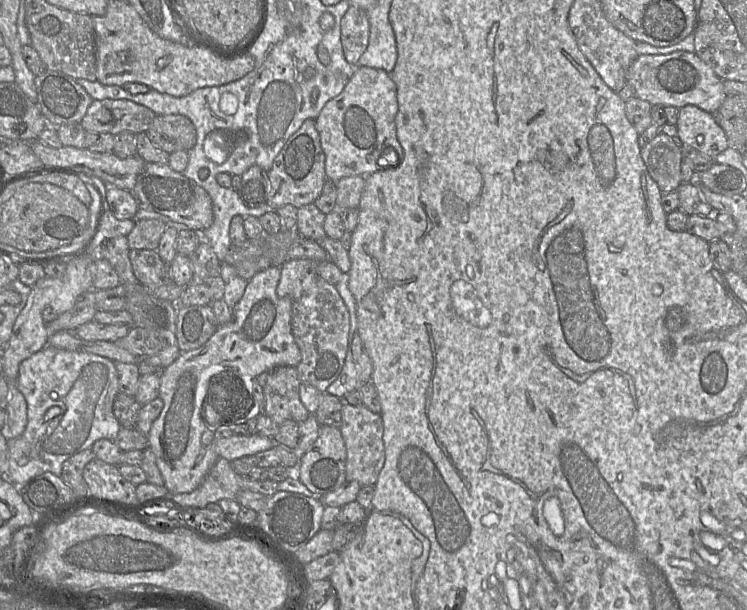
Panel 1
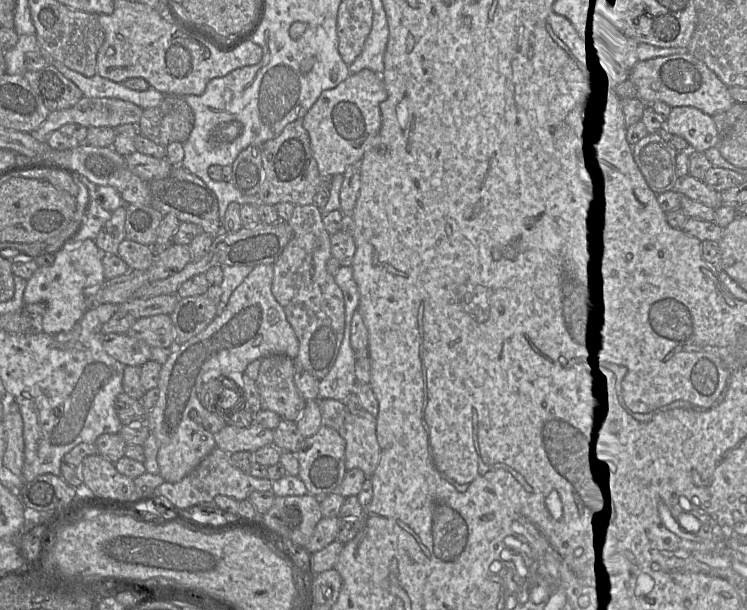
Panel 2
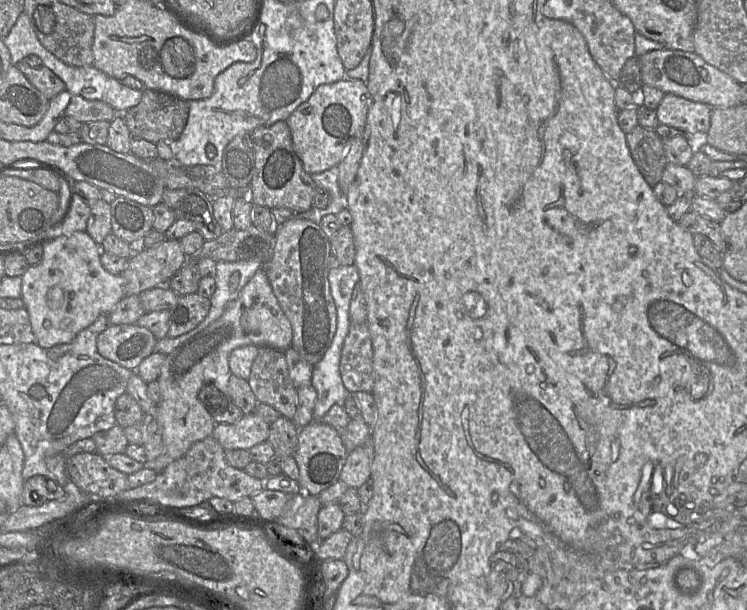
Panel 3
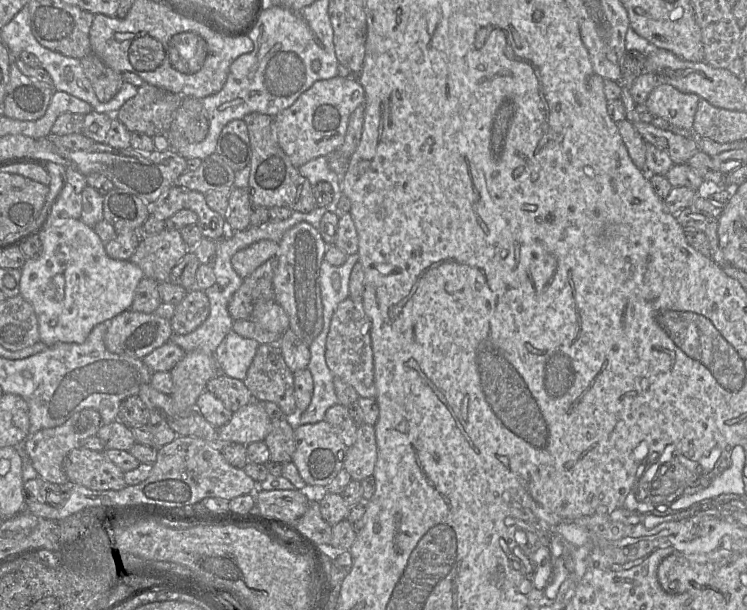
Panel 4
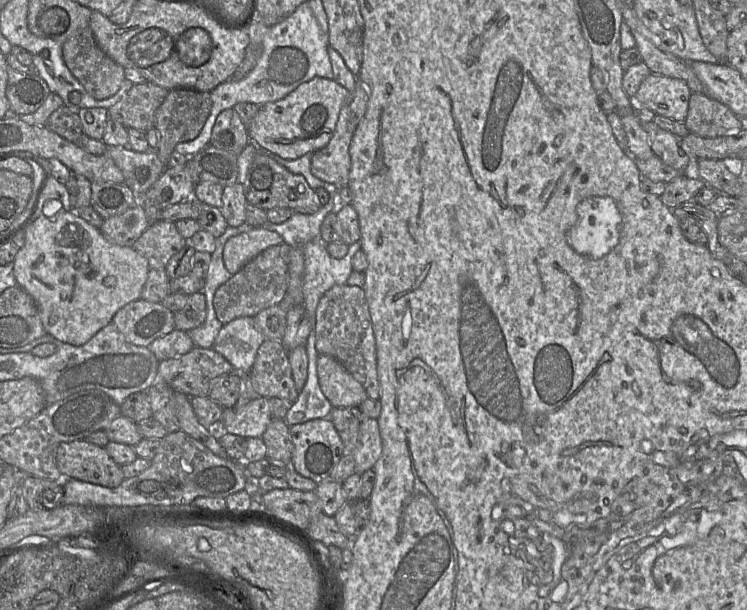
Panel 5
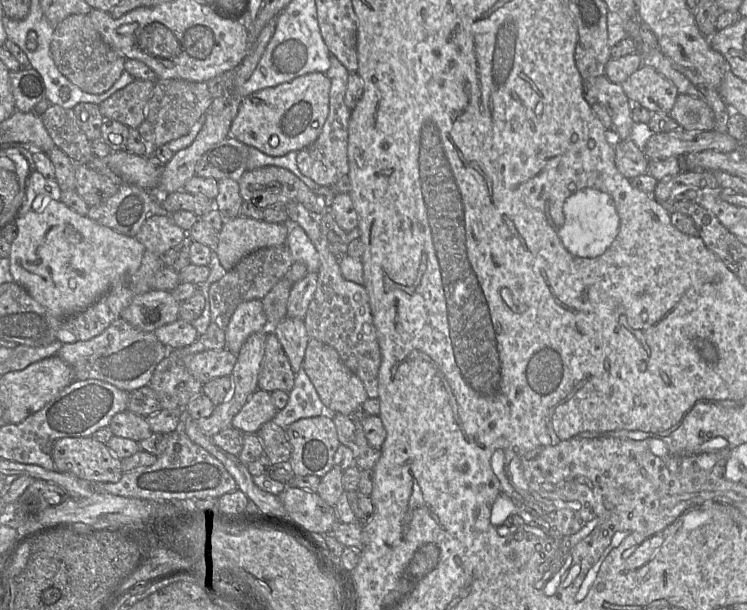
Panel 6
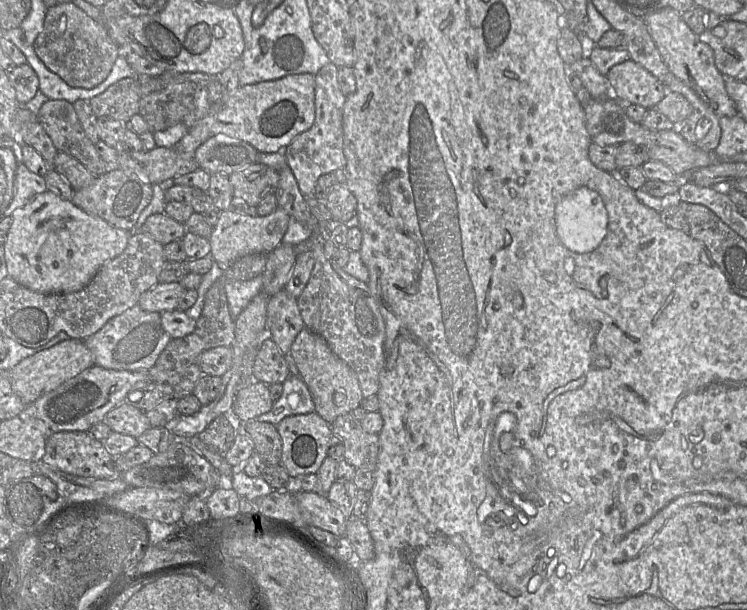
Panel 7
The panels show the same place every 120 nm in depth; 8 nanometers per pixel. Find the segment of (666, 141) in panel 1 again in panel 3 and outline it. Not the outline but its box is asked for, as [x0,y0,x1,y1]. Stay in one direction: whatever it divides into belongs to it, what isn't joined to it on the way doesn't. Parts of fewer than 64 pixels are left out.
[626,125,668,188]

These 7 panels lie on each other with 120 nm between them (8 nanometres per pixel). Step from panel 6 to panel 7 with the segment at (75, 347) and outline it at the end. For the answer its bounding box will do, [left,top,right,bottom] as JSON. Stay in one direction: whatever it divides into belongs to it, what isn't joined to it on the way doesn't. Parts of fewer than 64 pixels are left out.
[84,305,171,371]

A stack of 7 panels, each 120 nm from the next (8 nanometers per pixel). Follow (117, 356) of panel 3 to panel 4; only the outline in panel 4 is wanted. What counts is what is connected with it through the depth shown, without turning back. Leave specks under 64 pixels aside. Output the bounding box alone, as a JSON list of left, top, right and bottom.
[104,309,172,359]

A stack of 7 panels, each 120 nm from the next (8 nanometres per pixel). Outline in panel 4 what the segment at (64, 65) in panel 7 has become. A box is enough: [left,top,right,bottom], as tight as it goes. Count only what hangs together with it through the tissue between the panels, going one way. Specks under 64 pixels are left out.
[80,52,124,102]

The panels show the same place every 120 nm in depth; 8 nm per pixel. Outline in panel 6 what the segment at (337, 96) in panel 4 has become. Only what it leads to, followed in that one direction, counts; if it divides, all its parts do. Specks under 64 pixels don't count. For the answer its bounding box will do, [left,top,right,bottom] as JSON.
[229,72,331,156]

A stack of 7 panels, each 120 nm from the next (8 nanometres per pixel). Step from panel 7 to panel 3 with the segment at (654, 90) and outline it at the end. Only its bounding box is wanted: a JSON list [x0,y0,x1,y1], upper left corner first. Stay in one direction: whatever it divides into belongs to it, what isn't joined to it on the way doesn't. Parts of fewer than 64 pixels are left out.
[655,93,712,139]

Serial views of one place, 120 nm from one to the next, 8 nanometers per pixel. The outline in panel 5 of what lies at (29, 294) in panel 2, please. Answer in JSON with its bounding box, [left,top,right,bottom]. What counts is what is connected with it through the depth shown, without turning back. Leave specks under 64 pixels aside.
[14,211,150,346]

